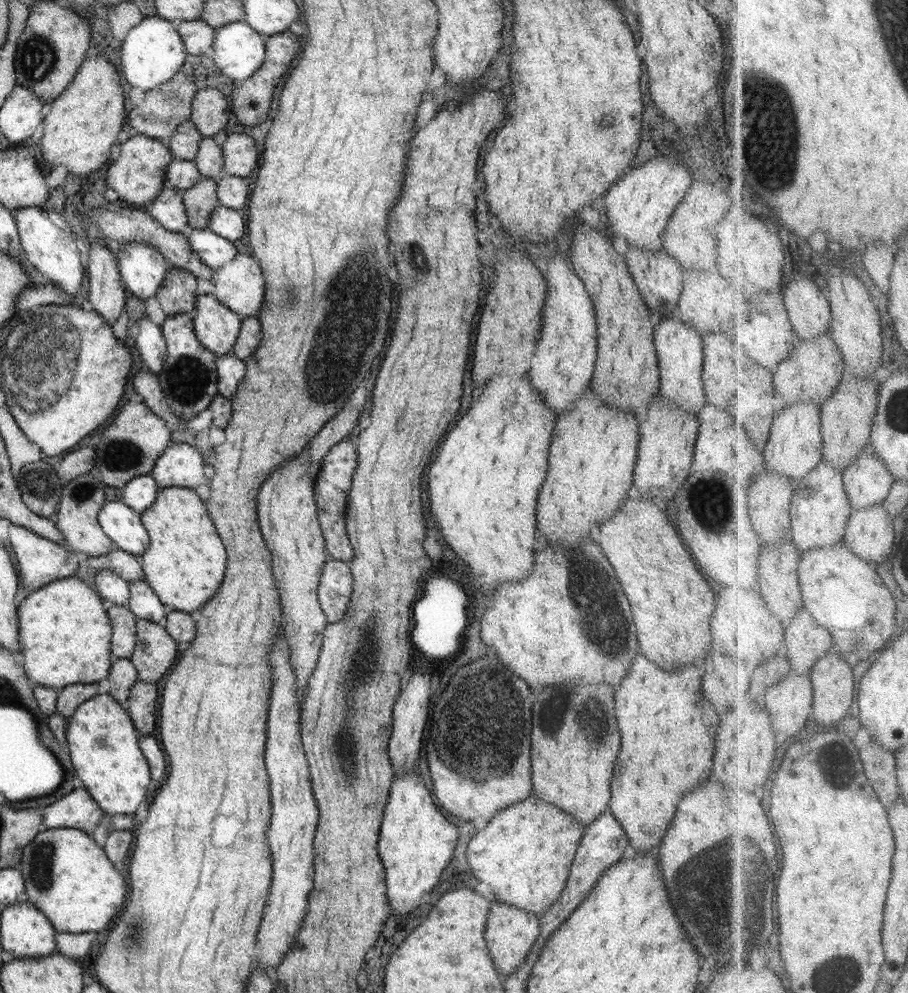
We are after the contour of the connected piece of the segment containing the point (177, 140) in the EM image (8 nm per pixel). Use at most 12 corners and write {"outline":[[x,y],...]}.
{"outline":[[188,119],[165,139],[173,160],[193,161],[204,138]]}

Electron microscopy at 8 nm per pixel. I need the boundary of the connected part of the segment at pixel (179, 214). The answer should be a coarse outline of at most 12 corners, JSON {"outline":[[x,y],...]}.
{"outline":[[162,189],[150,216],[181,233],[189,222],[183,190]]}

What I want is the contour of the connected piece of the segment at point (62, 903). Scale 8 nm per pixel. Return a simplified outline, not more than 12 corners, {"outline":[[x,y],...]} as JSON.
{"outline":[[47,828],[18,864],[28,900],[60,932],[107,931],[128,882],[114,864],[134,836],[102,847]]}

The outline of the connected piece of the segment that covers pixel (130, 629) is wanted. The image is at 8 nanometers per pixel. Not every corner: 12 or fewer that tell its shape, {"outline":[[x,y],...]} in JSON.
{"outline":[[103,604],[112,626],[111,652],[129,659],[138,618],[124,605]]}

